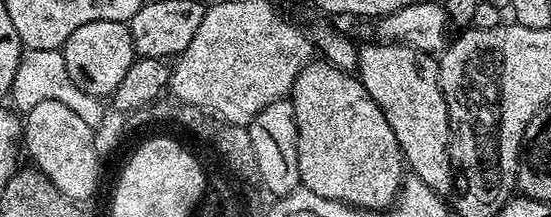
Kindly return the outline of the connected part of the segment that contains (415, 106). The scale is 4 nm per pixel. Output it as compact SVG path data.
M378 44L382 45L359 48L356 76L368 95L372 95L376 107L384 111L384 119L388 119L388 127L392 127L392 135L396 135L396 143L409 172L428 183L434 193L449 194L452 189L450 124L448 107L438 82L438 61L411 45Z

